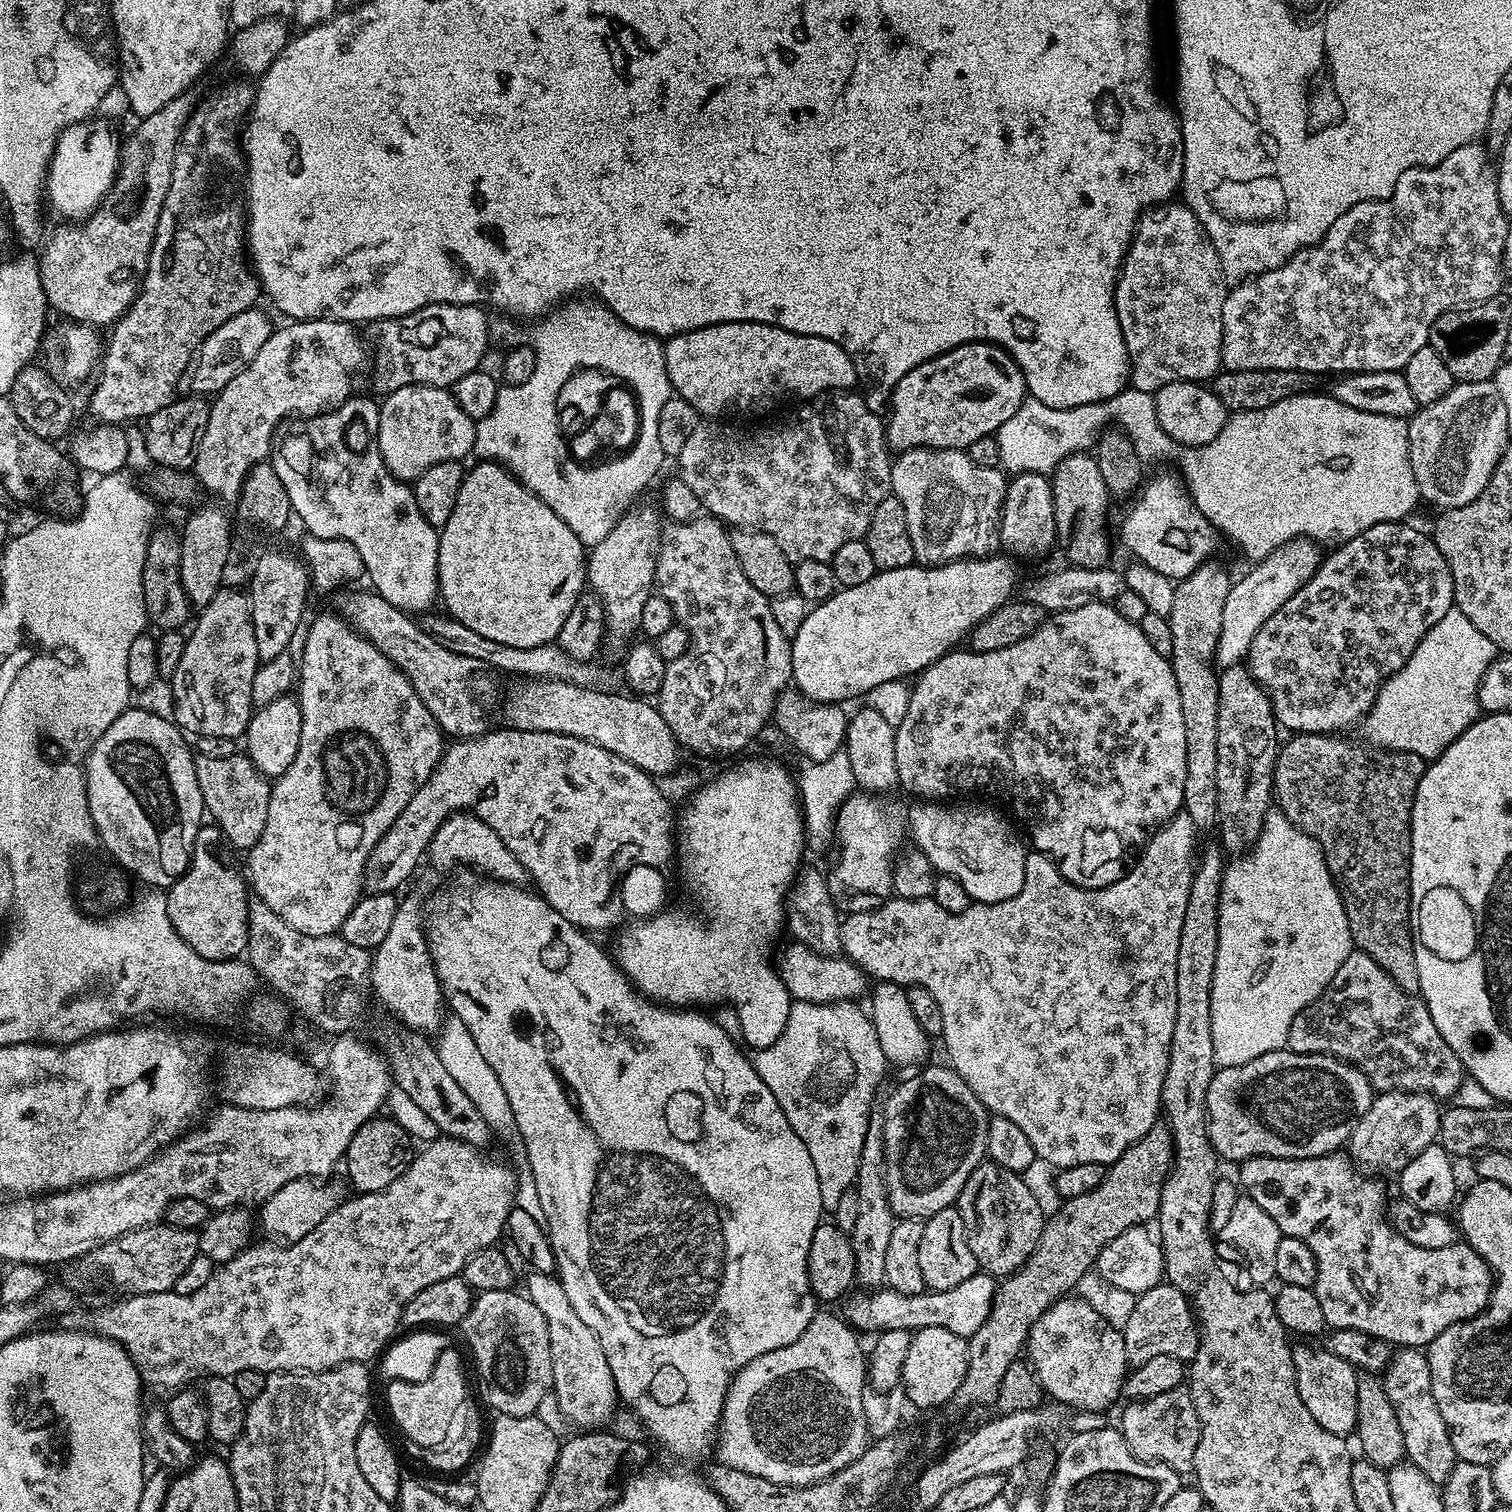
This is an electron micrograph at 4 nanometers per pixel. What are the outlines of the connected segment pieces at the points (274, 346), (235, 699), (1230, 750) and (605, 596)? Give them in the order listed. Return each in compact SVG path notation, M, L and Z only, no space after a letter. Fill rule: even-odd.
M292 320L284 323L288 324L281 328L279 325L273 330L270 338L266 338L266 343L262 345L262 350L254 354L252 361L238 370L238 374L234 374L234 378L226 382L221 392L215 393L208 410L206 434L202 434L202 442L198 442L194 479L203 491L205 488L210 495L217 496L228 504L235 505L239 501L248 471L255 464L269 459L277 435L276 427L297 414L307 418L313 414L331 412L339 404L345 404L353 395L352 383L355 382L356 375L363 370L364 363L366 368L370 360L370 352L369 349L368 352L364 349L363 338L352 329L355 327L347 320Z
M221 590L216 597L199 613L200 616L191 625L192 633L187 633L182 658L178 662L178 670L170 678L172 684L172 700L176 703L174 720L183 731L196 732L197 737L213 736L236 740L243 737L254 711L250 698L250 682L254 682L256 673L256 643L252 629L252 609L246 603L243 591L228 592Z
M1232 665L1219 673L1218 686L1218 833L1219 843L1229 857L1239 858L1251 849L1274 804L1272 771L1276 768L1278 725L1268 693L1245 665Z
M652 508L625 511L620 521L590 549L586 556L586 580L591 591L604 603L604 622L609 633L624 636L640 624L648 599L654 596L656 553L660 550L662 516Z

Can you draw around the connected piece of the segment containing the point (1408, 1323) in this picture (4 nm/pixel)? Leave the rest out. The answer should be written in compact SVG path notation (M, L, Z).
M1337 1150L1335 1152L1327 1152L1325 1156L1298 1158L1297 1160L1294 1158L1282 1158L1279 1160L1269 1156L1252 1156L1250 1159L1243 1161L1239 1168L1240 1178L1238 1177L1238 1184L1244 1192L1245 1190L1248 1191L1245 1192L1247 1199L1258 1202L1258 1206L1262 1206L1262 1210L1266 1210L1266 1214L1270 1214L1270 1218L1274 1218L1274 1222L1278 1222L1278 1230L1281 1234L1290 1238L1298 1238L1302 1242L1306 1242L1306 1246L1310 1246L1310 1250L1314 1254L1314 1262L1318 1262L1318 1278L1315 1286L1318 1294L1318 1303L1322 1306L1324 1323L1329 1329L1349 1328L1350 1330L1358 1330L1362 1334L1370 1334L1374 1338L1385 1341L1392 1346L1423 1349L1431 1344L1434 1338L1438 1338L1438 1334L1442 1334L1442 1330L1446 1330L1463 1320L1470 1320L1487 1308L1488 1299L1492 1297L1494 1277L1492 1269L1489 1268L1483 1258L1467 1242L1457 1242L1438 1250L1426 1250L1422 1246L1414 1246L1414 1242L1403 1240L1392 1229L1391 1223L1386 1219L1384 1184L1380 1181L1383 1179L1374 1178L1378 1180L1371 1180L1373 1177L1361 1171L1354 1163L1352 1157L1343 1151Z

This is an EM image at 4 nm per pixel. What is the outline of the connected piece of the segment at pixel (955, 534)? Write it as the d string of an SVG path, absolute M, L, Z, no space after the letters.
M911 448L908 452L899 453L892 462L892 491L906 510L906 526L910 530L910 546L914 546L915 563L920 566L939 566L949 564L951 560L965 558L983 558L995 553L1000 548L1000 512L1004 508L1004 495L1008 489L1008 480L1000 468L983 468L968 457L967 451L955 448Z

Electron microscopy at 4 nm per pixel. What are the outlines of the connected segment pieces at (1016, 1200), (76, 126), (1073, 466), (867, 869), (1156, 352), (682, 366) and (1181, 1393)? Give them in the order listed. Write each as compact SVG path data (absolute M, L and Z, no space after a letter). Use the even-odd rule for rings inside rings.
M982 1162L970 1174L970 1178L966 1178L966 1186L962 1186L954 1205L964 1219L970 1250L974 1250L977 1265L993 1278L1003 1278L1013 1272L1019 1272L1030 1258L1030 1254L1034 1254L1044 1229L1046 1212L1040 1209L1039 1198L1032 1193L1031 1186L1024 1179L1021 1173L1011 1172L991 1162Z
M84 118L69 125L57 139L52 160L48 163L46 204L64 216L60 218L87 218L107 197L104 195L116 176L116 163L119 165L122 160L122 147L107 126L103 119Z
M1075 452L1050 473L1052 497L1054 498L1054 522L1059 543L1064 544L1068 555L1067 563L1077 568L1102 568L1109 563L1108 536L1104 533L1104 523L1108 520L1108 500L1110 493L1102 470L1098 470L1095 455Z
M857 791L836 812L834 845L840 853L832 864L830 884L837 893L884 898L892 892L894 857L901 851L900 843L904 840L904 808L892 800L879 800L876 796L879 795Z
M1165 202L1148 209L1136 225L1136 232L1132 236L1132 242L1128 251L1124 253L1124 264L1120 267L1120 276L1116 279L1116 313L1118 314L1118 326L1122 326L1122 338L1126 342L1128 351L1128 367L1130 369L1131 387L1143 392L1156 393L1160 387L1170 382L1186 382L1187 380L1208 382L1217 372L1221 371L1222 365L1222 302L1230 291L1226 283L1226 277L1218 254L1210 242L1210 238L1204 232L1198 218L1191 212L1187 204L1183 202Z
M749 320L711 324L705 328L669 336L663 341L663 346L666 374L672 383L673 393L690 402L690 406L694 406L694 410L704 418L720 418L723 417L723 412L748 408L763 400L808 402L821 394L855 389L855 384L858 383L854 362L850 354L842 350L842 346L826 338L787 332L773 324L759 324Z
M1179 1387L1166 1390L1166 1394L1158 1394L1158 1398L1137 1400L1125 1405L1118 1427L1124 1435L1126 1446L1139 1460L1165 1464L1179 1473L1191 1469L1194 1450L1198 1450L1200 1437L1200 1419L1191 1392Z

